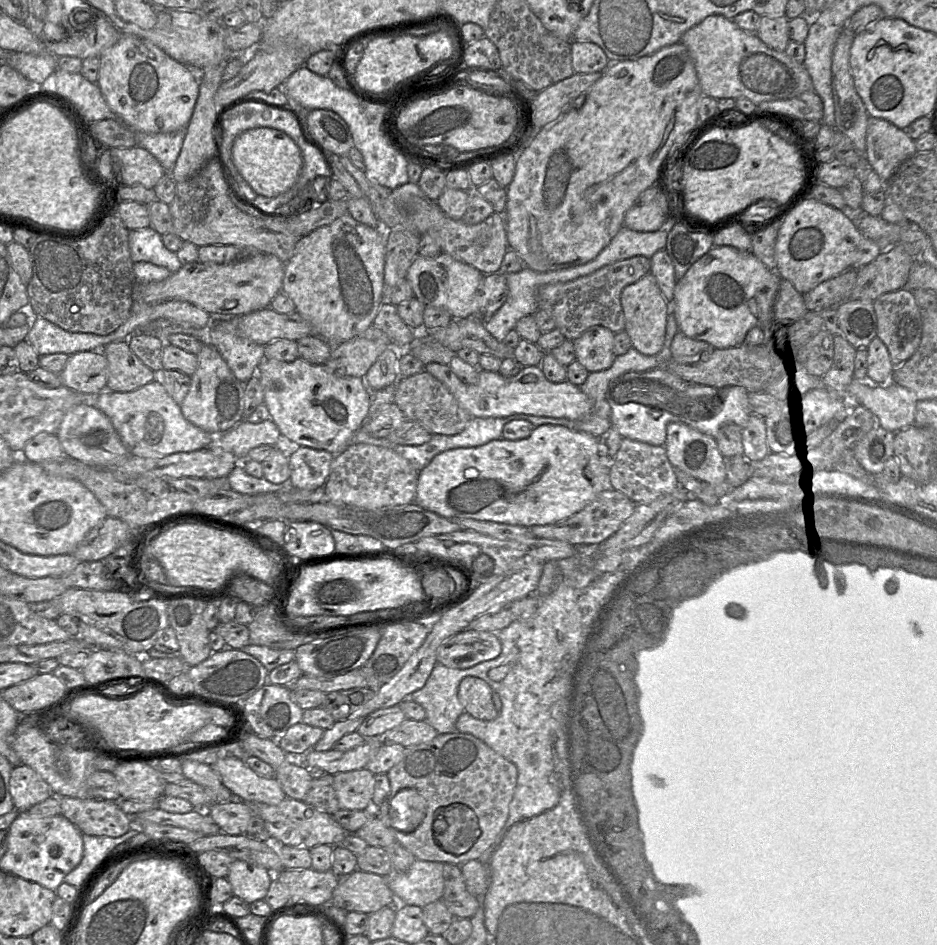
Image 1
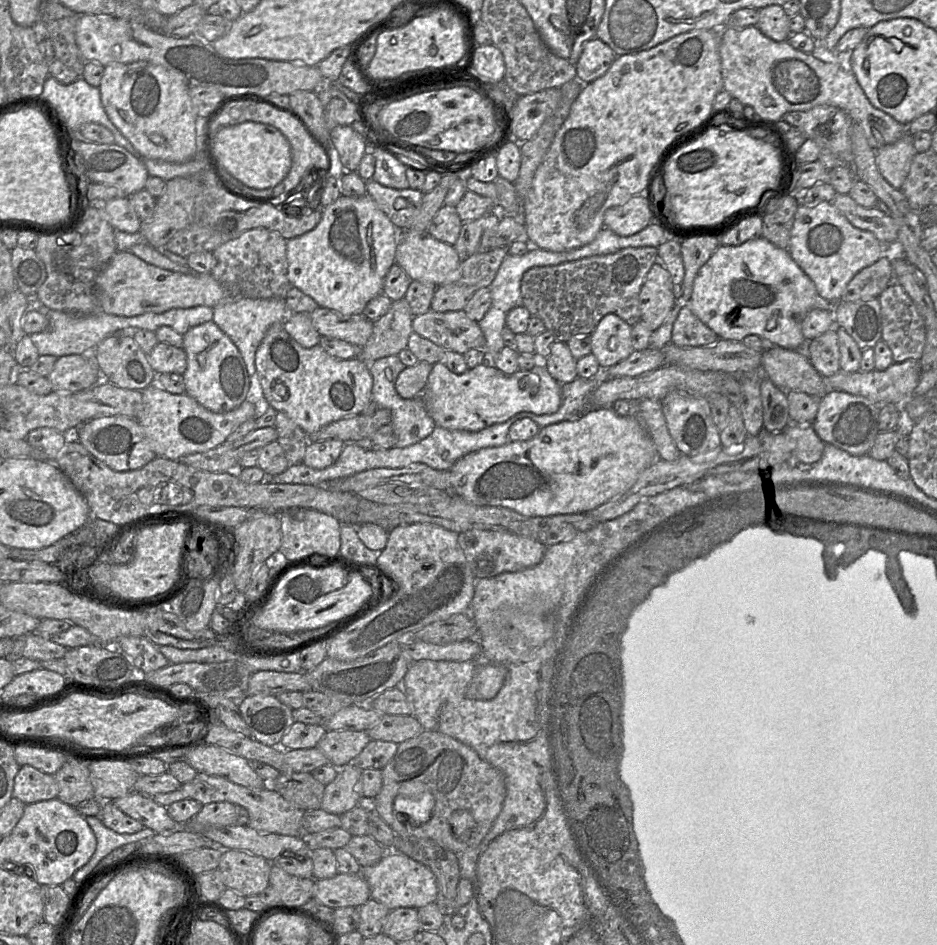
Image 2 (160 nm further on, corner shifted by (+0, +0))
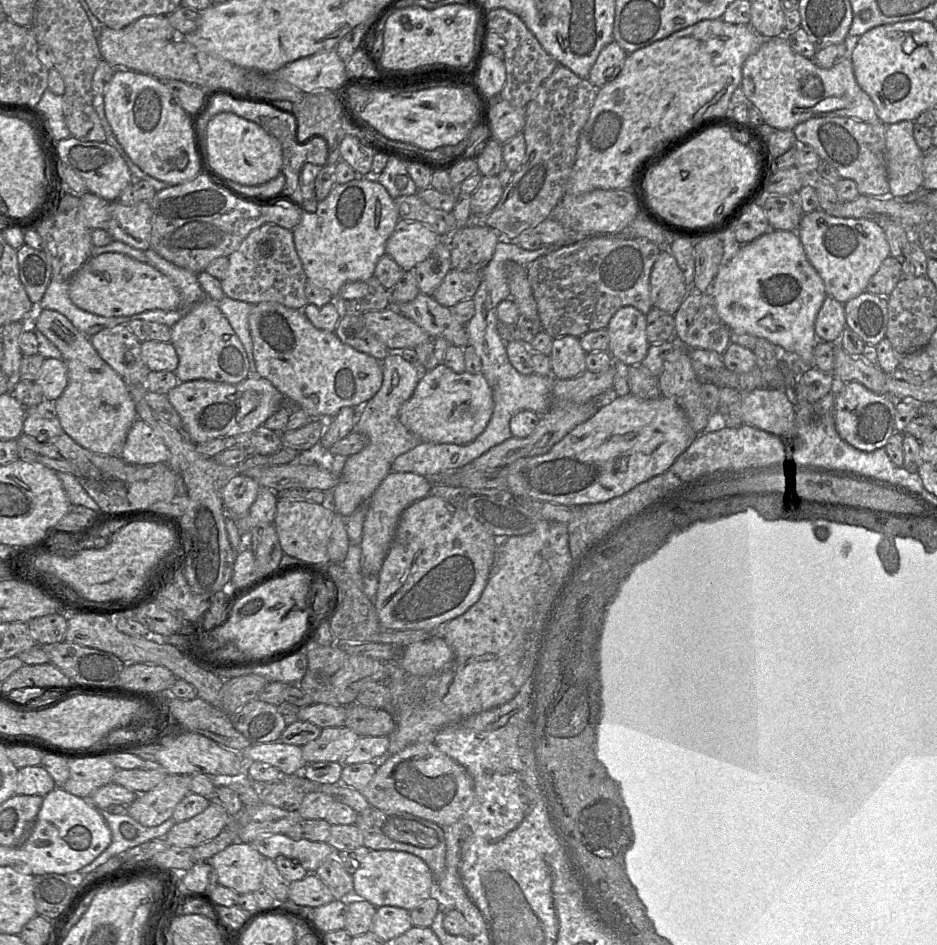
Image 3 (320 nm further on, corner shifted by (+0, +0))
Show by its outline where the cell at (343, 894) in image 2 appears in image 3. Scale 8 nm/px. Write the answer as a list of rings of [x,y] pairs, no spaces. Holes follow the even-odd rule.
[[[308,873],[303,879],[290,882],[289,901],[312,908],[335,900],[330,888],[315,873]]]

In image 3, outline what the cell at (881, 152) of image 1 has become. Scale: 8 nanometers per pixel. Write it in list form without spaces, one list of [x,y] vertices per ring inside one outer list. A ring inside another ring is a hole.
[[[786,35],[764,39],[760,47],[748,56],[743,64],[740,87],[749,103],[761,112],[765,123],[782,130],[793,130],[799,123],[818,117],[851,117],[869,123],[880,121],[874,102],[856,81],[853,63],[849,57],[831,68],[822,68],[814,59],[796,53]]]

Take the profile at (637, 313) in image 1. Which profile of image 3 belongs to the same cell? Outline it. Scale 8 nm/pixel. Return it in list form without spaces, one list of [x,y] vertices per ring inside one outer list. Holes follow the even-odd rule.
[[[662,249],[650,273],[652,307],[674,315],[689,292],[684,275],[669,249]]]

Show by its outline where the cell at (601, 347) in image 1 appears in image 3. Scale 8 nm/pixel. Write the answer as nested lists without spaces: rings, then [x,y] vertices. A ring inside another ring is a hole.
[[[633,306],[621,307],[606,329],[612,358],[628,366],[641,364],[650,346],[646,336],[646,314]]]

